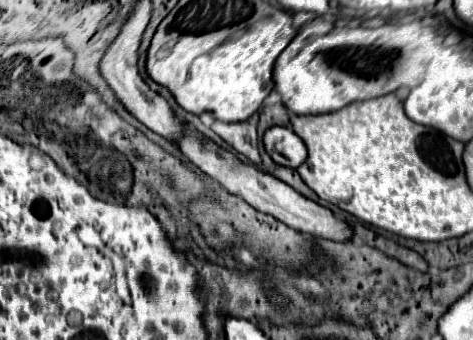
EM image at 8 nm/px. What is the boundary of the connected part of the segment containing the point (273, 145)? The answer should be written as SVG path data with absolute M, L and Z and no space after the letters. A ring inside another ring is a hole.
M273 126L263 136L265 148L271 158L281 164L281 156L285 156L285 166L299 168L307 160L307 146L305 142L289 128L289 126Z

